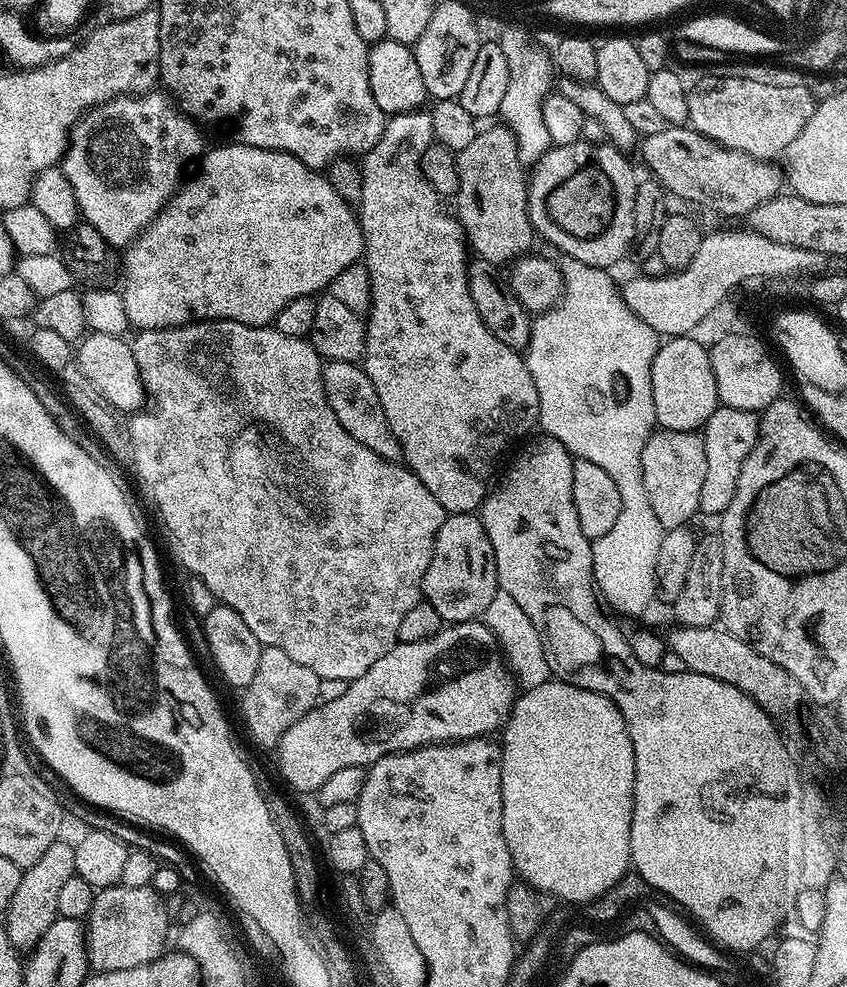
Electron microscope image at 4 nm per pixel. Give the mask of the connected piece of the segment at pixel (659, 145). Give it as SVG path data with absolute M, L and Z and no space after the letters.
M669 126L659 134L643 137L638 152L644 155L651 175L663 187L664 191L680 200L689 200L700 208L709 208L722 216L747 217L760 204L781 195L786 184L786 176L779 163L770 160L756 160L742 150L734 150L706 138L702 133L695 132L690 126Z

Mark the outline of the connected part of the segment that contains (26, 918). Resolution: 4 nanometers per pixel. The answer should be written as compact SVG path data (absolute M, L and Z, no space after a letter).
M64 838L56 840L50 846L50 850L46 850L46 854L42 854L42 858L34 862L34 866L25 868L20 873L18 891L8 903L3 913L4 920L2 920L2 927L6 930L10 942L18 950L35 948L42 934L46 934L46 930L50 930L52 923L58 919L56 911L60 889L72 876L76 875L74 847L71 843L67 844L66 840Z

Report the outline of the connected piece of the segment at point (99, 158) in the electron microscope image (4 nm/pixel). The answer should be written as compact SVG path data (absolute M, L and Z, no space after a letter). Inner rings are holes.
M164 90L134 96L115 96L100 107L91 108L72 127L68 149L64 151L62 161L66 182L70 182L76 204L80 207L80 216L98 230L107 244L117 250L127 249L176 195L189 171L188 164L195 165L204 156L206 145L200 131L201 125L181 110L177 101ZM128 132L145 148L145 152L128 152Z

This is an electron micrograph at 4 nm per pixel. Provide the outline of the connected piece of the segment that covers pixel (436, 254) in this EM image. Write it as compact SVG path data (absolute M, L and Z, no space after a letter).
M427 111L399 112L397 116L388 116L382 138L374 150L364 153L360 169L362 170L362 198L358 205L360 225L364 231L364 255L362 263L368 269L370 282L372 283L372 306L366 313L366 350L362 367L364 373L374 382L374 391L382 402L382 410L386 413L386 420L394 438L400 443L400 455L408 471L414 473L438 498L438 502L444 507L445 513L457 512L475 513L483 505L488 497L490 485L493 483L492 471L500 460L500 455L508 448L512 436L520 436L533 427L537 427L540 419L540 407L538 406L538 386L534 386L534 378L530 378L527 359L521 353L510 350L490 334L486 322L482 322L478 310L474 307L474 298L470 298L470 286L468 285L468 261L470 259L470 245L465 237L464 228L451 211L444 209L445 201L426 182L422 165L426 150L433 143L432 117Z

